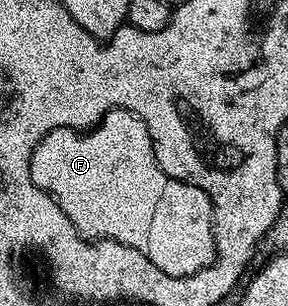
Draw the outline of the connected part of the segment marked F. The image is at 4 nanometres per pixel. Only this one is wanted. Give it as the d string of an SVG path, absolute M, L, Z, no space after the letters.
M111 110L95 126L85 130L54 128L30 156L30 176L66 212L70 224L89 240L126 244L146 256L172 278L188 278L216 260L216 223L212 197L189 182L168 178L160 170L148 141L148 129L133 110Z

